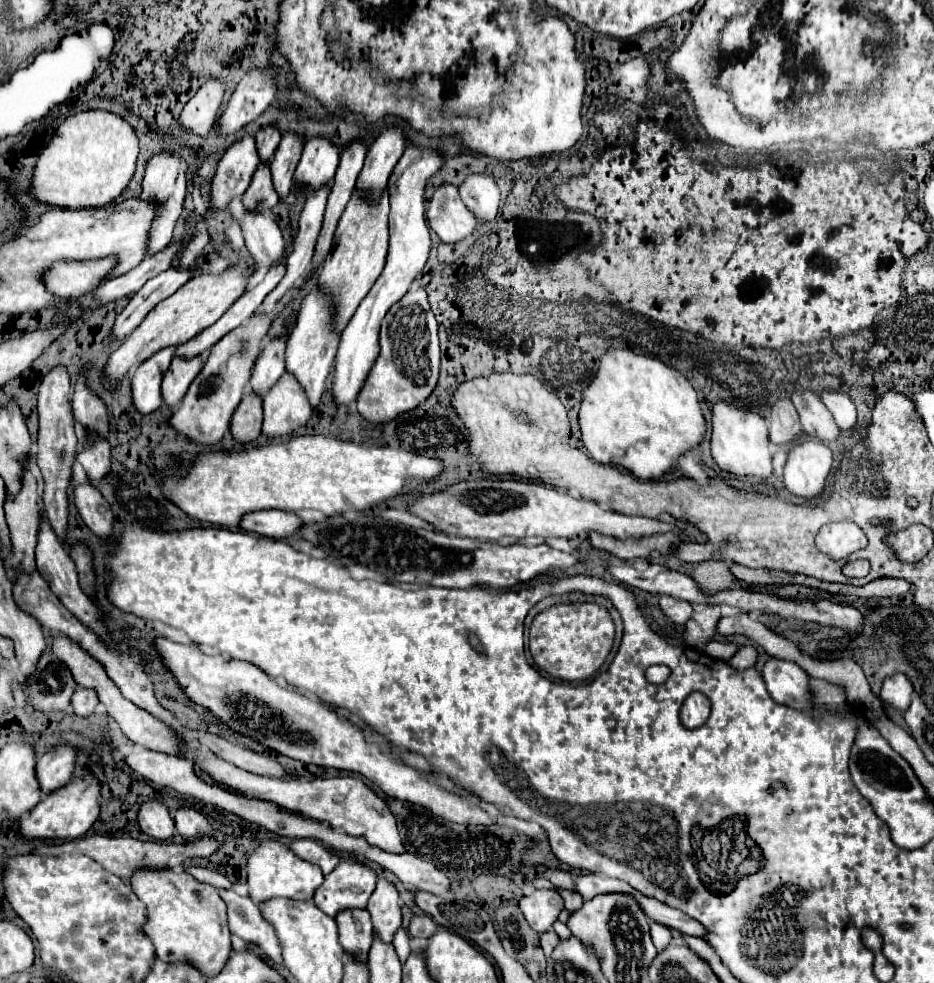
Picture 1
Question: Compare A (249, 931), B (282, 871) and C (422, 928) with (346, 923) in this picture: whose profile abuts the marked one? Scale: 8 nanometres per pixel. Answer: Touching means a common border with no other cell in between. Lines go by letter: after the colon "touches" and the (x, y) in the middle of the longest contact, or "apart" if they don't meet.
A: apart
B: apart
C: apart

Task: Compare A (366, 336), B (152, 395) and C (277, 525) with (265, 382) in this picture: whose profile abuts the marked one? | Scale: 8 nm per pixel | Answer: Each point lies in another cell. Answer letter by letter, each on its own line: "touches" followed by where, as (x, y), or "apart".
A: apart
B: apart
C: apart

